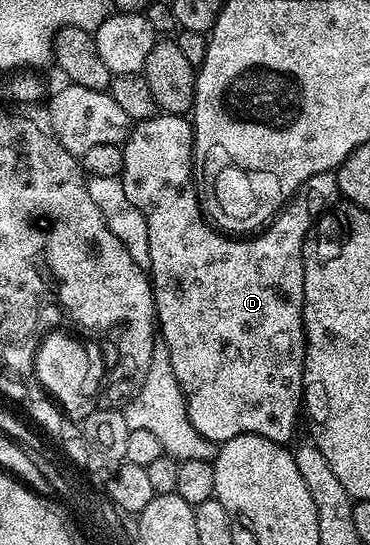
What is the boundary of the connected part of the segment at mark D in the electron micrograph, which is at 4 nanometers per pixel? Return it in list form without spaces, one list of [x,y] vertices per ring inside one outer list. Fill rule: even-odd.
[[[160,112],[154,117],[150,117],[148,121],[138,122],[132,128],[131,134],[127,136],[127,140],[123,142],[123,154],[125,155],[125,167],[123,168],[123,176],[121,178],[123,186],[125,187],[125,195],[129,199],[129,203],[133,203],[133,207],[137,207],[137,211],[141,211],[141,215],[145,215],[145,223],[149,227],[149,263],[151,264],[149,270],[149,276],[153,286],[153,292],[155,295],[155,316],[157,318],[157,328],[159,327],[161,334],[161,340],[165,343],[165,347],[169,351],[169,363],[173,367],[173,375],[177,379],[177,383],[181,387],[183,392],[184,403],[187,405],[187,415],[189,417],[189,423],[193,423],[193,427],[196,431],[207,441],[212,443],[222,443],[233,439],[237,435],[242,433],[252,433],[253,435],[261,435],[265,439],[269,439],[273,443],[278,445],[287,445],[290,442],[290,437],[295,433],[295,424],[298,423],[301,413],[301,402],[303,400],[303,360],[307,354],[307,335],[303,332],[303,254],[305,252],[305,242],[308,240],[307,232],[311,229],[311,224],[318,219],[319,216],[322,218],[324,214],[328,212],[327,208],[334,203],[335,200],[340,200],[341,194],[339,191],[339,184],[335,178],[334,172],[329,173],[318,173],[313,175],[309,179],[305,179],[305,183],[299,190],[291,197],[291,200],[279,210],[271,219],[270,225],[266,229],[254,234],[254,235],[224,235],[218,228],[210,229],[208,218],[205,216],[202,208],[199,195],[197,192],[197,181],[193,176],[193,170],[195,168],[195,140],[193,139],[193,131],[191,130],[191,122],[186,116],[178,113],[165,113]]]

